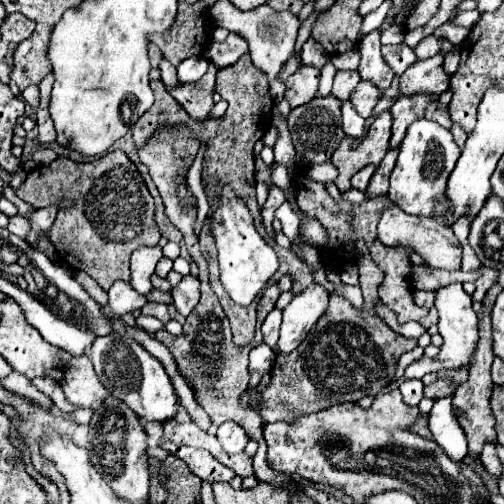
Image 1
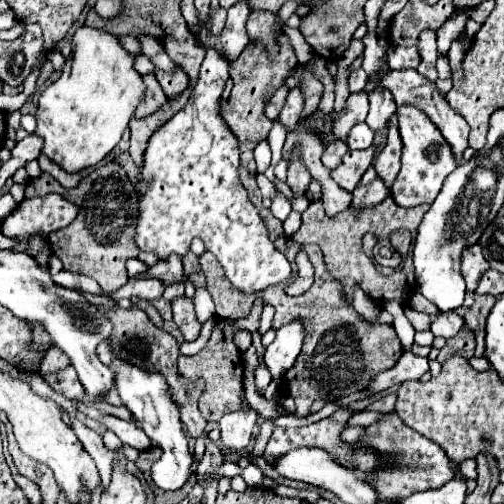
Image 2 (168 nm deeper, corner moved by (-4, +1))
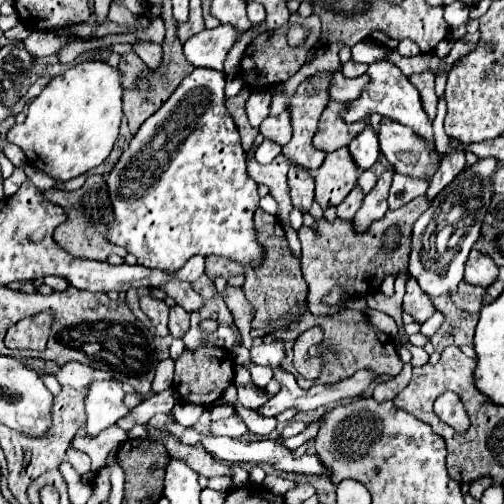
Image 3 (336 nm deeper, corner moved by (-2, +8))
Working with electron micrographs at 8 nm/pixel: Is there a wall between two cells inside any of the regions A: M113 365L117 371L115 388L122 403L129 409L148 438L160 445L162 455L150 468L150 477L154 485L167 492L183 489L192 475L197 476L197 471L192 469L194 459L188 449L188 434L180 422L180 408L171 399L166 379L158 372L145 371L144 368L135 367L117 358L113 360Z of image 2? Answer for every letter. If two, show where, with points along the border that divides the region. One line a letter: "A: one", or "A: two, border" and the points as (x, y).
A: one

